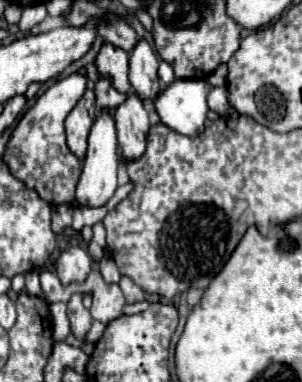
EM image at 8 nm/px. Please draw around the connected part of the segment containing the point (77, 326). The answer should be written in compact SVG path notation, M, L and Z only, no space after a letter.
M81 292L73 294L71 300L67 302L67 306L69 306L67 314L69 314L69 320L71 320L71 332L77 340L83 340L85 334L89 332L89 328L91 328L91 322L93 322L89 310L83 306L83 294Z

